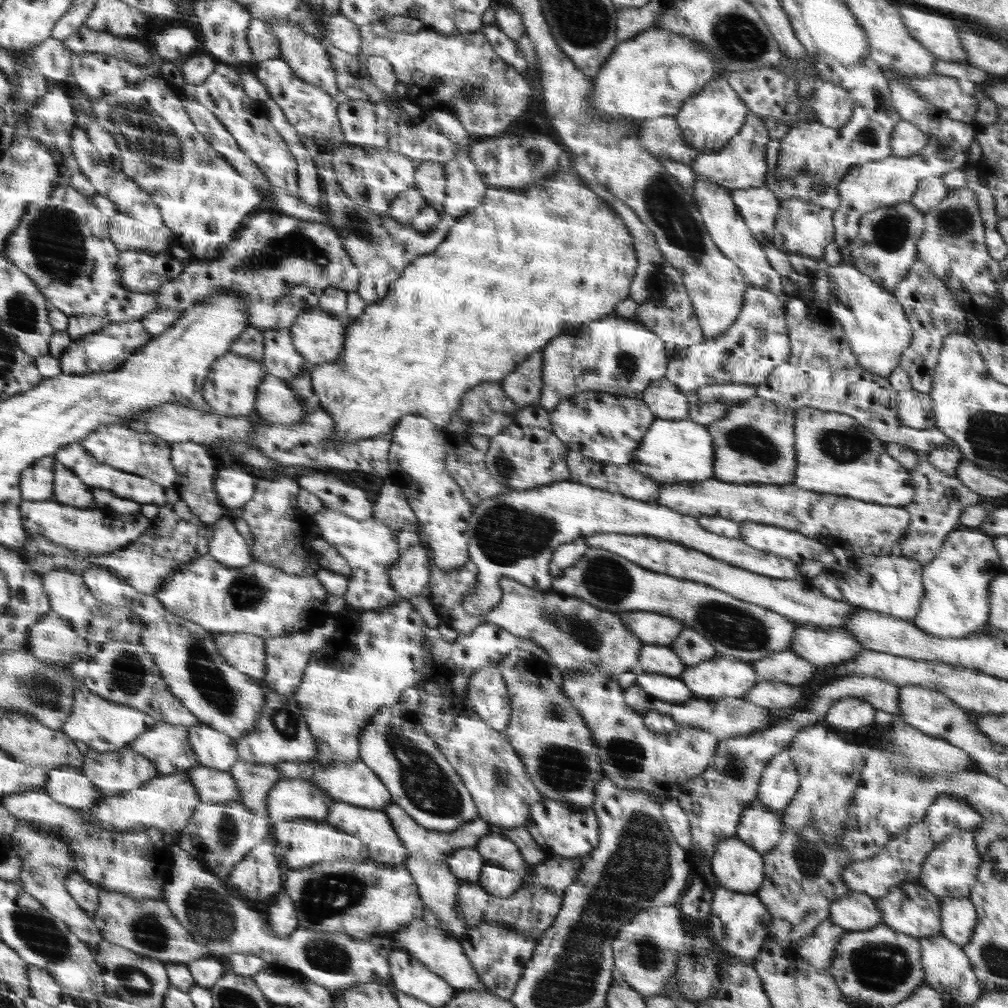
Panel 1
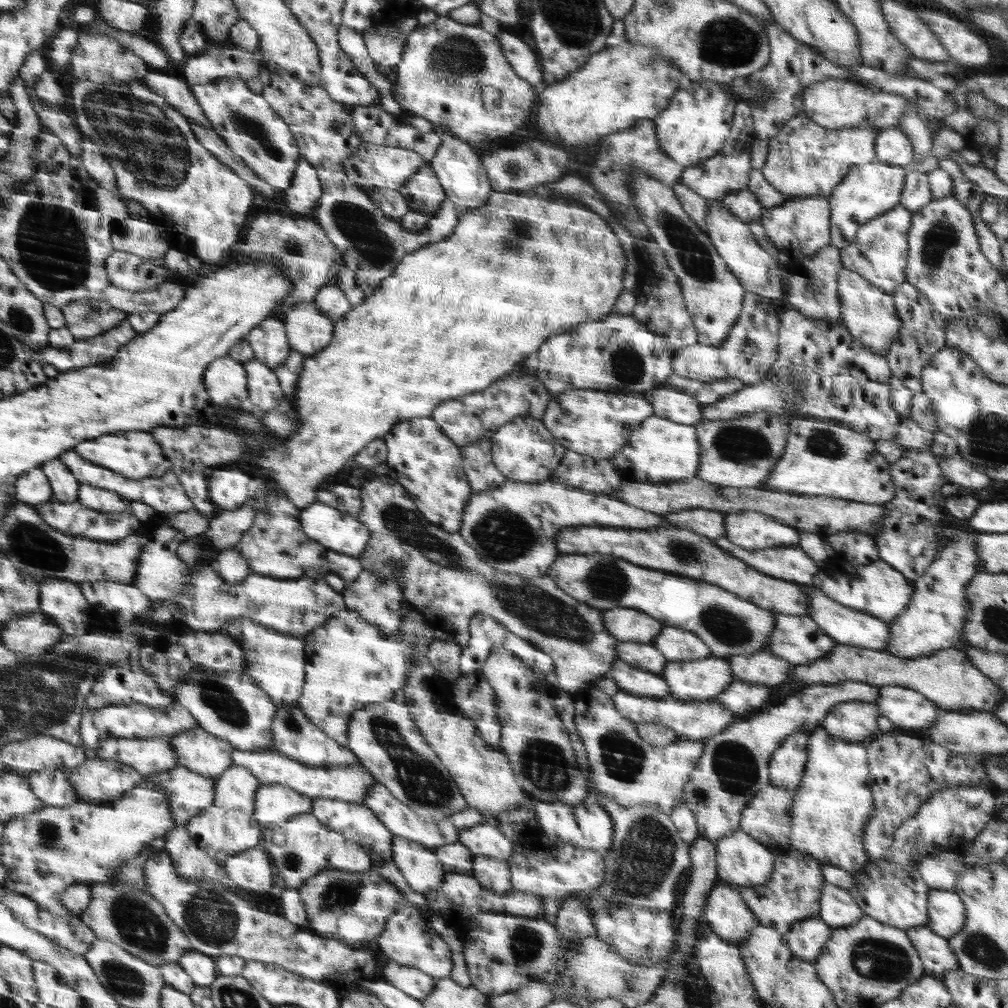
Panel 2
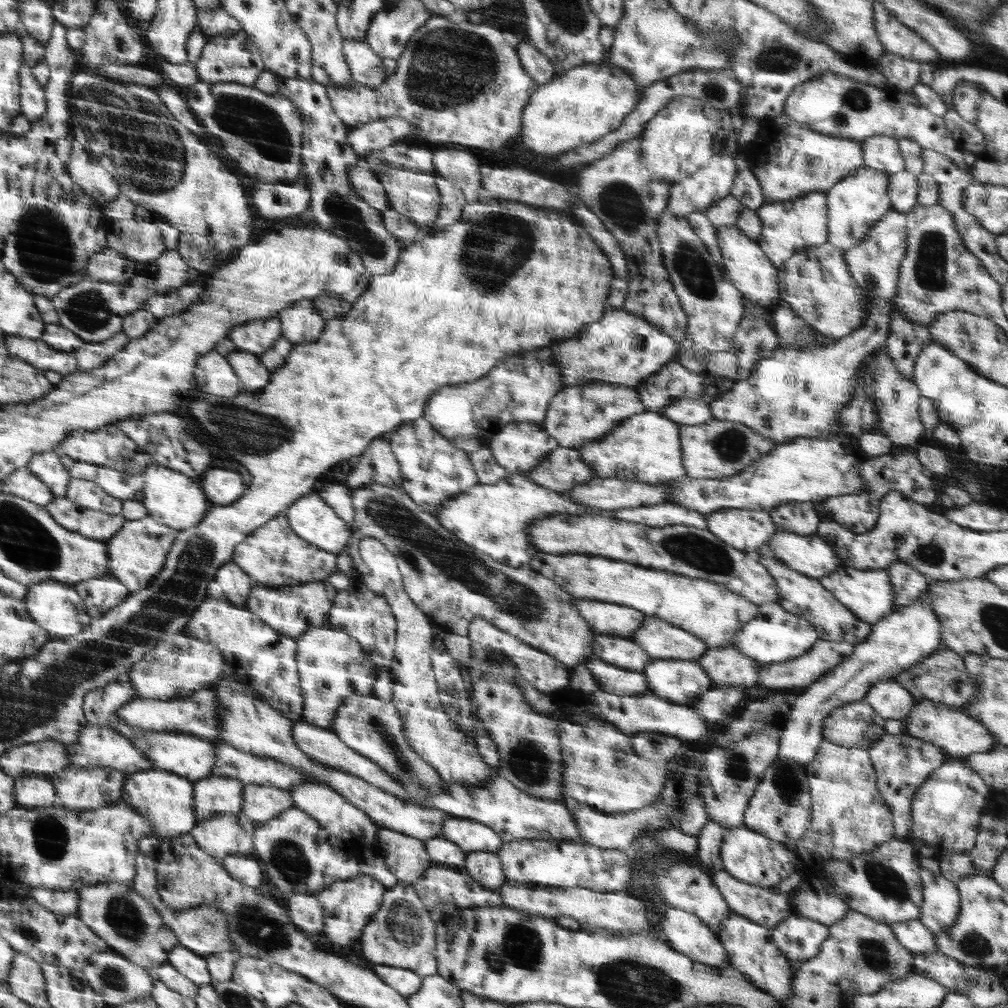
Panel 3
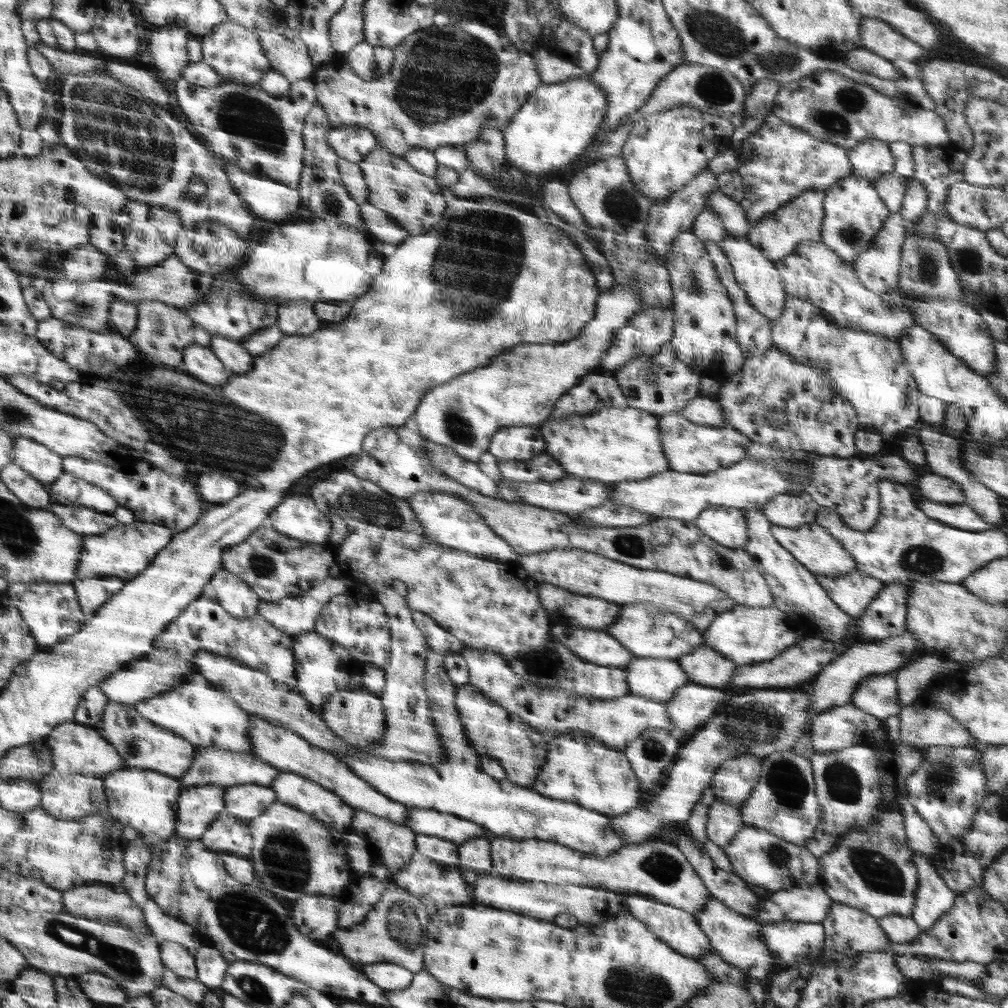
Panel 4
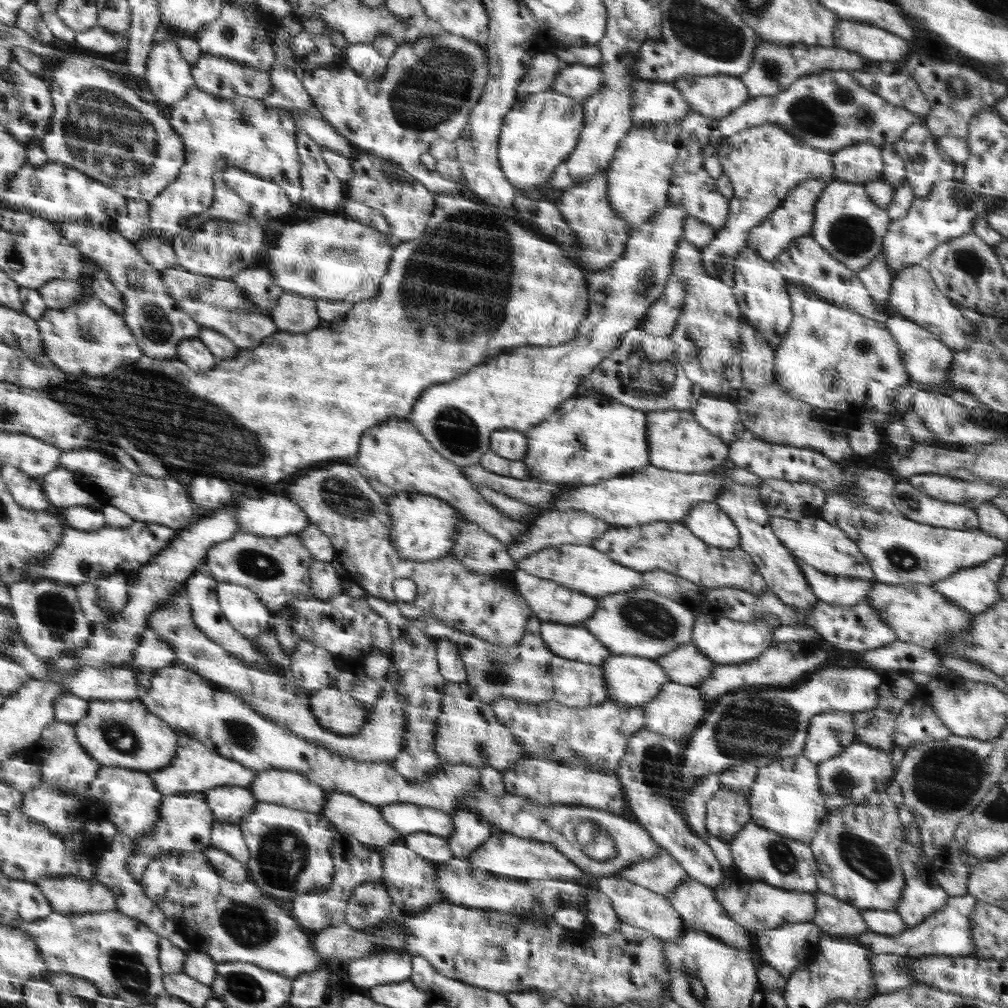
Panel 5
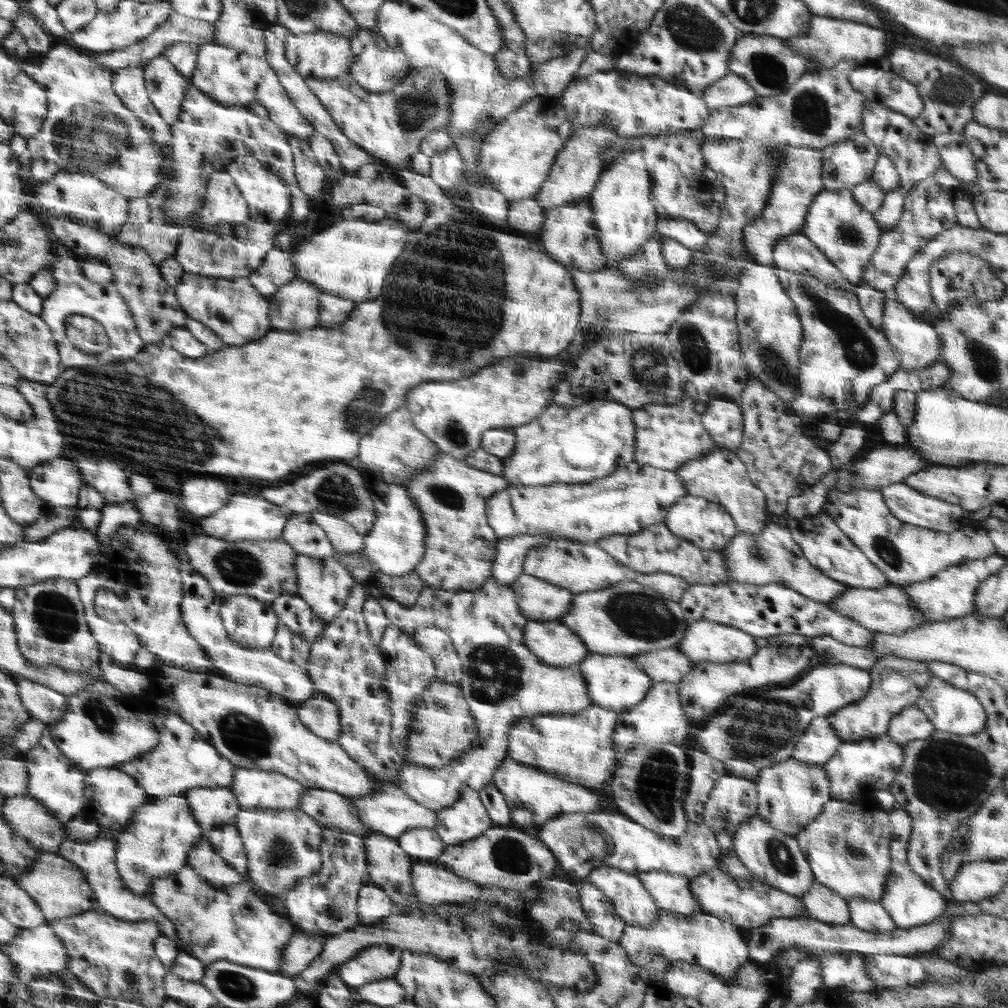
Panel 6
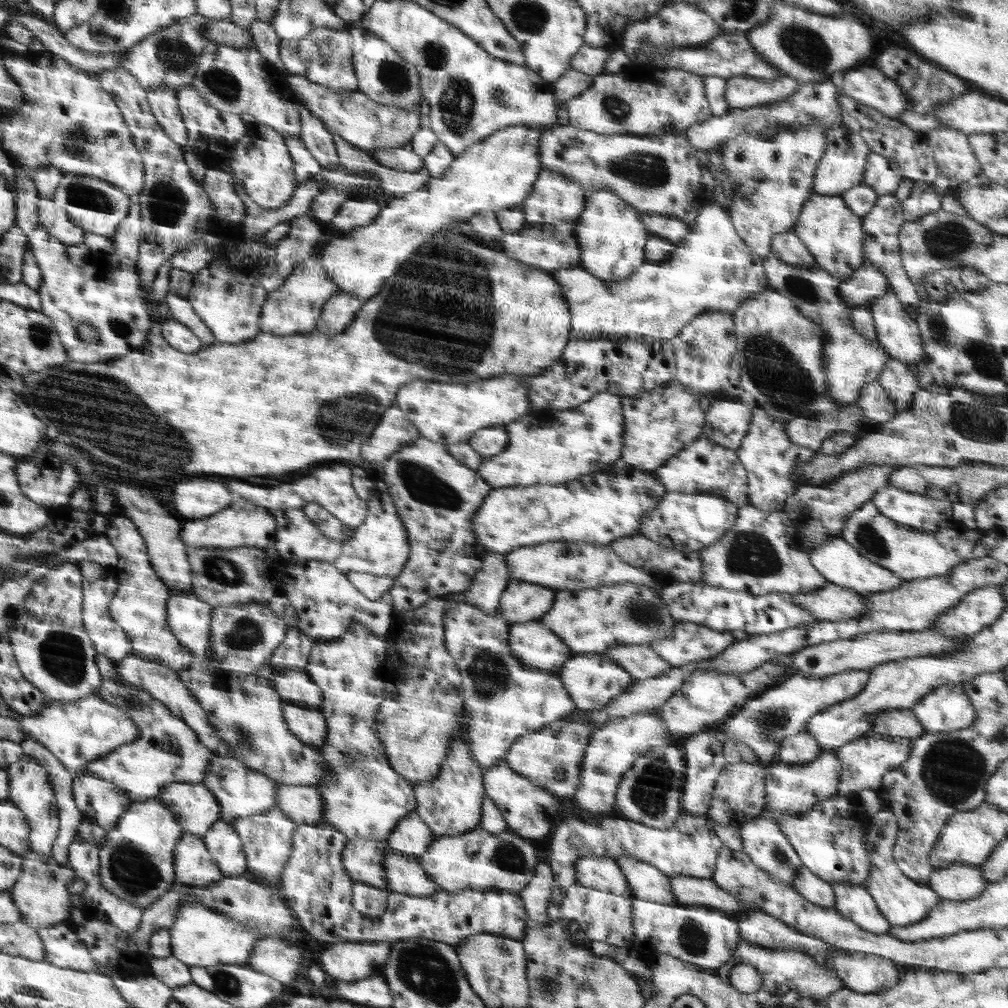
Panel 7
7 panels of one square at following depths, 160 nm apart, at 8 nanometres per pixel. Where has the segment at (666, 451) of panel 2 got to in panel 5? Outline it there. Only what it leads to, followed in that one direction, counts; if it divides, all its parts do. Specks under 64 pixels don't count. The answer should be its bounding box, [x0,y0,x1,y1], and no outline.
[523,395,650,486]

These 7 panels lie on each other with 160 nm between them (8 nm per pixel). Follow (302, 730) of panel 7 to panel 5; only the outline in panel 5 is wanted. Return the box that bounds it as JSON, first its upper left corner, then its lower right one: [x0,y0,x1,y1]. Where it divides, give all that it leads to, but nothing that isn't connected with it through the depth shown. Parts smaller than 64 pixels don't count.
[311,687,371,734]

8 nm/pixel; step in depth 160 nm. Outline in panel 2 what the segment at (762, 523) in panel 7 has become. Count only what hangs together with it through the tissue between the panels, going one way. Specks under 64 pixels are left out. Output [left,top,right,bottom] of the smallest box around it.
[811,554,914,623]

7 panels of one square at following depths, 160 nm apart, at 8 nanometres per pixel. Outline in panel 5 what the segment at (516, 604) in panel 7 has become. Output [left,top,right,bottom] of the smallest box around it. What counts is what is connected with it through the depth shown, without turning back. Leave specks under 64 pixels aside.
[512,569,599,625]

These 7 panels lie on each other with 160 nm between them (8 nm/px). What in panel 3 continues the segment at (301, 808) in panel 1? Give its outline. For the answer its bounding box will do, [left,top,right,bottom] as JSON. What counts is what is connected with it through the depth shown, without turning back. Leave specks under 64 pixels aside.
[241,785,295,822]

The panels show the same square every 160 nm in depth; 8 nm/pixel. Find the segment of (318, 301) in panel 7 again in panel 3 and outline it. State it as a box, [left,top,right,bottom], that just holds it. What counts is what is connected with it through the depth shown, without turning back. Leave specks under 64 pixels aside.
[278,300,326,342]

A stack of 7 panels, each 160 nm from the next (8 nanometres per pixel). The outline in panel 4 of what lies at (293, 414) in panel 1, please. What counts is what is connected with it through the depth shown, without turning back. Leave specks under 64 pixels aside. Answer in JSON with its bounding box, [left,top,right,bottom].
[208,335,252,374]

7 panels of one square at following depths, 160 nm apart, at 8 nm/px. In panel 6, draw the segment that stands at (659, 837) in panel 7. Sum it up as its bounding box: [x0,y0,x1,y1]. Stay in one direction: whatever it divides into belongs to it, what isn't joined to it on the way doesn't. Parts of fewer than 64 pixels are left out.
[533,812,722,882]

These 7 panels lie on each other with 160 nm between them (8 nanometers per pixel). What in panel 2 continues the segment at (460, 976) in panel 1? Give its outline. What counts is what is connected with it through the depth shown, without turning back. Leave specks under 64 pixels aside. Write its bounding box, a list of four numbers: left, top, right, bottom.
[374,897,452,980]

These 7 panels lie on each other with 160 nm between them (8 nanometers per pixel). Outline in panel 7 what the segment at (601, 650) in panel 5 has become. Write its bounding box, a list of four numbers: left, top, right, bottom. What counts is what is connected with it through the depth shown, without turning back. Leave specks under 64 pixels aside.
[510,620,576,672]

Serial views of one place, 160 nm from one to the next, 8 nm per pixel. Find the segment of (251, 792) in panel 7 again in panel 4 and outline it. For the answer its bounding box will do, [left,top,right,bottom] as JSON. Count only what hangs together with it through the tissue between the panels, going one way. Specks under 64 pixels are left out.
[270,771,356,834]

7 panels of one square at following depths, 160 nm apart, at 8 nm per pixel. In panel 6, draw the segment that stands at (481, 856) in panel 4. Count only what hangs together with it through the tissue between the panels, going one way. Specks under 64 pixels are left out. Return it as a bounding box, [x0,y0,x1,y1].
[433,790,493,846]

